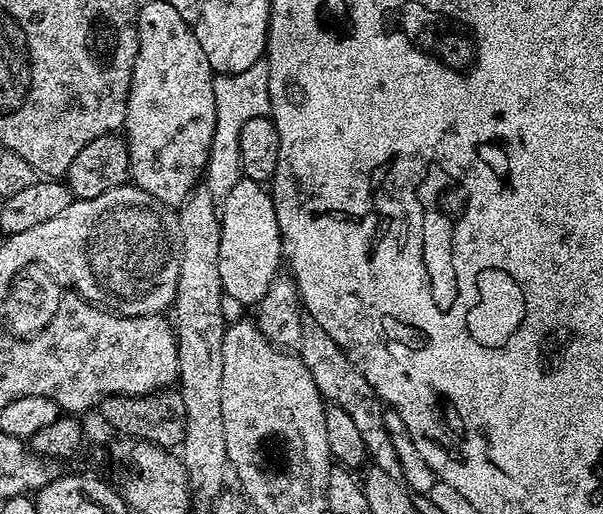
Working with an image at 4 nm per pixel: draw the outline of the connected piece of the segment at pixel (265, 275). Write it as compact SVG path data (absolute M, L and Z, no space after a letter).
M243 177L221 202L219 211L222 234L218 269L224 295L241 301L245 306L258 305L278 276L284 257L283 240L280 238L271 193L264 185Z

